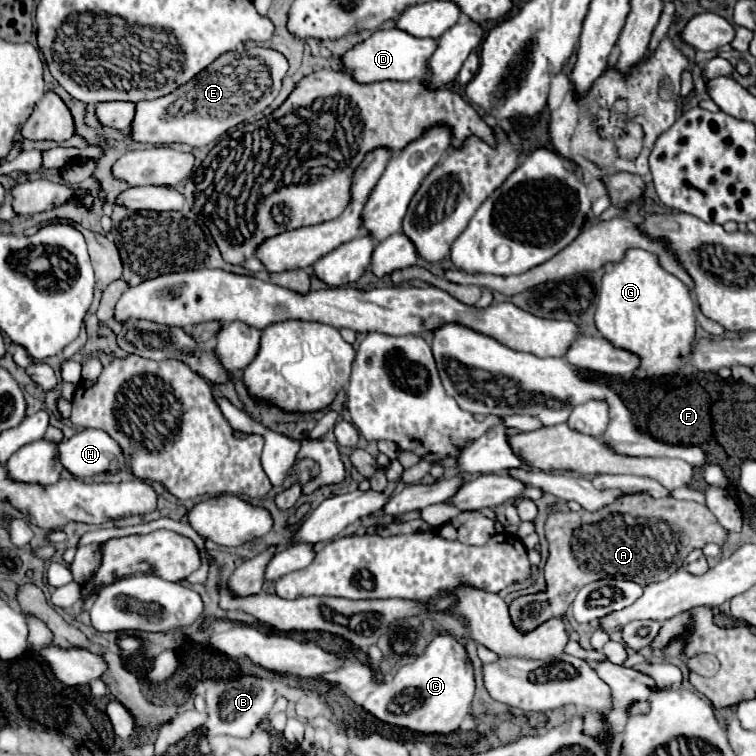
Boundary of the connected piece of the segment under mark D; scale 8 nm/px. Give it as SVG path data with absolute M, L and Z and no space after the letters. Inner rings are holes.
M397 27L377 31L343 55L343 65L359 83L375 81L421 81L429 73L429 59L437 49L435 39L419 39Z

